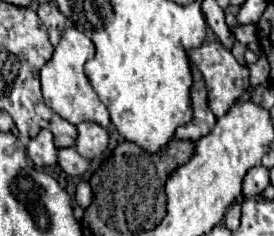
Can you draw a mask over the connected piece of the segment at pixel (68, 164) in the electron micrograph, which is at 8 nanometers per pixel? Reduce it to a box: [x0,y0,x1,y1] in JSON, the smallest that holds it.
[58,146,90,176]

